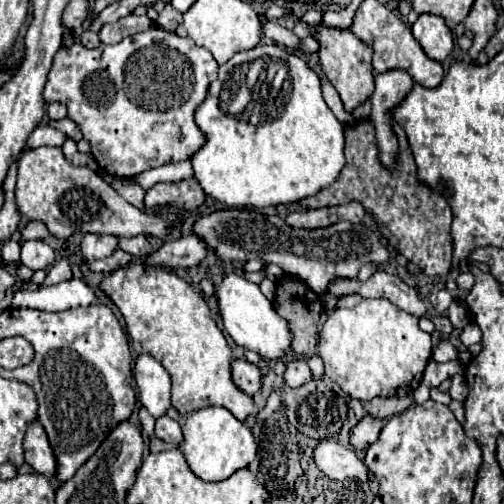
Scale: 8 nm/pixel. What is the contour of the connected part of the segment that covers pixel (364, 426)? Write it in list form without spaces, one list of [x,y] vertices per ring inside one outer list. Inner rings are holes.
[[[364,415],[362,421],[358,421],[352,431],[350,431],[350,445],[356,449],[356,451],[362,451],[366,447],[370,447],[376,437],[380,435],[380,429],[382,429],[384,421],[380,419],[374,419],[370,415]]]

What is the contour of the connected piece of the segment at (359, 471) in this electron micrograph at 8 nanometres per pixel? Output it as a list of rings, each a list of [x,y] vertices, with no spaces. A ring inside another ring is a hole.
[[[336,441],[318,443],[314,451],[314,461],[318,469],[334,481],[358,479],[362,483],[368,483],[372,475],[370,469],[364,465],[364,461],[360,461],[352,449],[342,447]]]

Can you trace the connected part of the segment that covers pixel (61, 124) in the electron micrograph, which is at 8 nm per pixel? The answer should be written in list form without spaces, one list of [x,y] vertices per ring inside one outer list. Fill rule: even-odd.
[[[60,119],[60,121],[50,121],[48,125],[52,125],[54,129],[58,129],[58,131],[62,131],[62,133],[66,133],[70,139],[74,139],[74,141],[80,141],[82,139],[82,133],[80,133],[80,129],[78,129],[78,125],[72,121],[72,119]]]

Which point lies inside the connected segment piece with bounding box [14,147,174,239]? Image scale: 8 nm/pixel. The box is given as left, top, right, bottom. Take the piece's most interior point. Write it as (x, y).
(67, 198)

